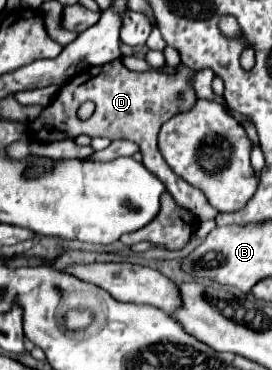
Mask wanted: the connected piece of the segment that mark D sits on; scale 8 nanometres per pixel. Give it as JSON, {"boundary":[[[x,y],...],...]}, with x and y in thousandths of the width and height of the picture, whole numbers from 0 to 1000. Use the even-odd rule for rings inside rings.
{"boundary":[[[445,159],[423,170],[393,170],[386,181],[313,181],[298,186],[254,224],[224,235],[195,278],[151,305],[165,316],[158,343],[129,343],[121,332],[107,338],[107,359],[121,376],[151,386],[195,386],[195,381],[232,381],[232,376],[283,376],[290,365],[327,365],[327,370],[393,370],[408,381],[423,376],[474,376],[496,381],[518,397],[526,414],[526,446],[607,500],[607,511],[636,527],[636,538],[680,559],[702,565],[710,581],[724,581],[732,597],[790,592],[798,570],[768,554],[761,532],[724,516],[710,500],[651,478],[629,451],[607,441],[585,397],[577,397],[577,365],[585,349],[607,327],[621,327],[643,305],[688,300],[717,284],[724,262],[702,241],[702,214],[710,192],[658,176],[651,203],[599,203],[577,192],[540,192],[540,197],[504,197],[474,192]],[[342,273],[349,278],[349,305],[320,322],[298,327],[283,316],[283,295],[298,278]]]}

